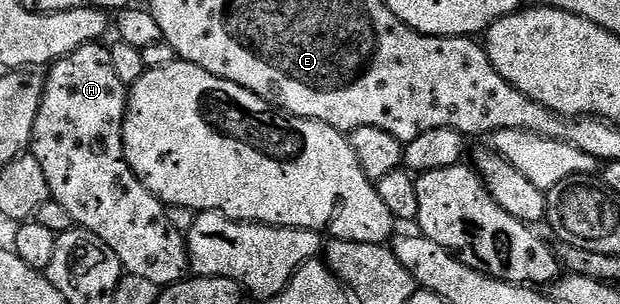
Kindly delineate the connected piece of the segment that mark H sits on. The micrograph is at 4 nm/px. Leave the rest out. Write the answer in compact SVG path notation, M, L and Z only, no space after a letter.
M101 42L84 44L84 46L77 48L71 54L67 54L63 59L54 60L48 72L49 77L46 75L43 80L45 93L41 99L41 105L37 111L35 126L33 127L31 154L37 159L39 166L43 166L43 178L47 178L47 186L49 187L51 199L59 202L59 206L63 206L63 210L67 210L67 214L71 214L76 227L86 228L91 234L95 234L103 242L107 242L107 246L111 246L111 250L115 250L115 258L119 258L122 269L128 275L135 278L148 278L150 282L155 282L162 286L186 279L191 272L186 237L179 230L175 230L175 226L171 226L171 221L167 219L167 214L165 213L166 205L161 203L158 196L153 196L151 190L147 190L142 186L139 178L130 170L129 164L125 160L125 147L123 146L123 134L121 131L123 130L123 122L125 121L127 85L119 82L119 77L115 74L115 66L111 63L111 54L108 47Z

